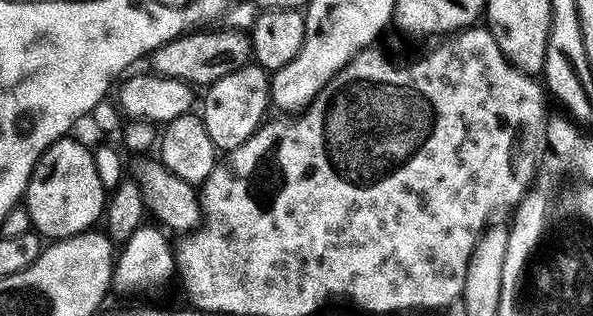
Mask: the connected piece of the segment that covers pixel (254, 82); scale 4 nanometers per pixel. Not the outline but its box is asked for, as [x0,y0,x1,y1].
[202,62,272,154]

